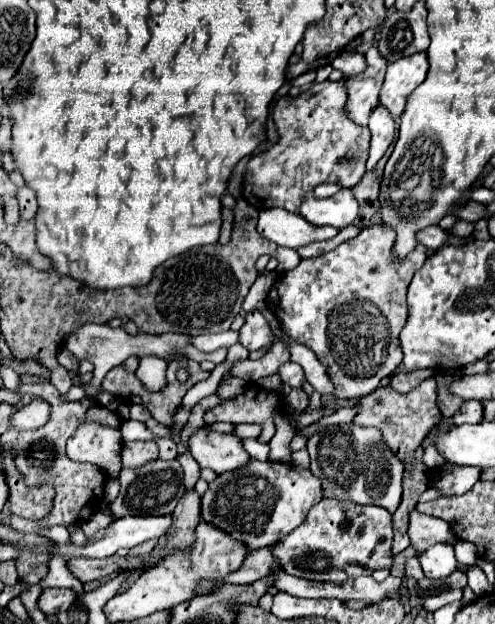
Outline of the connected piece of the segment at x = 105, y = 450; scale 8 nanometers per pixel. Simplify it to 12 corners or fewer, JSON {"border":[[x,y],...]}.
{"border":[[85,419],[67,441],[73,461],[121,471],[121,431]]}

